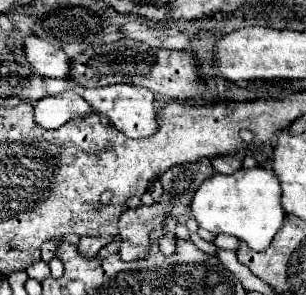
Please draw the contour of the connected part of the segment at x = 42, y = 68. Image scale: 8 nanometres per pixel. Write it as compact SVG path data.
M28 37L24 39L24 51L26 59L34 67L34 71L42 77L52 77L52 79L68 79L70 77L70 57L50 45L44 39L38 37Z

